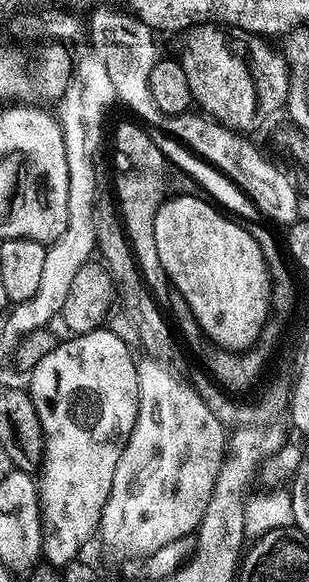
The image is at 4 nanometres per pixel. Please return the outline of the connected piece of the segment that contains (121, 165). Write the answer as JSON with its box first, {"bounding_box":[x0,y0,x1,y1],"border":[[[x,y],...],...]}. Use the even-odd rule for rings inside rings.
{"bounding_box":[110,120,201,299],"border":[[[132,120],[132,121],[122,122],[121,125],[117,127],[116,134],[114,134],[113,137],[111,134],[111,137],[110,137],[110,145],[111,145],[111,141],[112,141],[112,149],[113,149],[112,165],[114,168],[116,168],[116,173],[117,173],[116,198],[114,198],[114,201],[115,201],[115,204],[118,206],[118,216],[119,216],[119,218],[123,224],[123,227],[124,227],[124,236],[128,238],[128,240],[131,244],[132,256],[136,258],[136,265],[140,269],[140,275],[141,275],[141,277],[144,278],[145,285],[147,285],[148,288],[152,290],[153,294],[155,294],[155,296],[157,298],[163,299],[164,296],[166,296],[165,298],[167,298],[169,296],[170,282],[169,282],[168,276],[166,275],[166,271],[162,267],[162,259],[158,259],[158,243],[154,239],[154,219],[158,215],[158,211],[162,207],[162,203],[164,201],[169,201],[169,199],[172,197],[194,197],[194,196],[197,196],[197,194],[199,194],[201,192],[201,190],[200,190],[199,183],[196,182],[195,179],[192,178],[191,175],[188,174],[186,170],[179,169],[179,167],[176,166],[175,163],[172,162],[171,159],[168,158],[166,154],[160,153],[159,147],[156,146],[155,139],[152,138],[151,135],[147,133],[147,131],[149,132],[149,130],[147,128],[145,128],[145,126],[143,124],[137,123],[135,120]]]}

